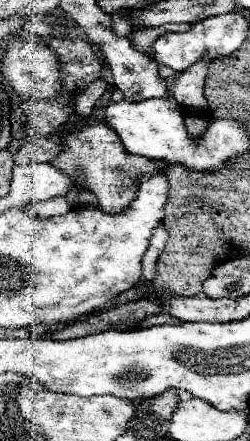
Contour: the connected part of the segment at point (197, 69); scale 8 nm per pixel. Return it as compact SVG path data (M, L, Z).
M196 63L184 75L178 75L172 87L172 97L190 111L206 111L204 99L204 79L206 79L208 63Z

